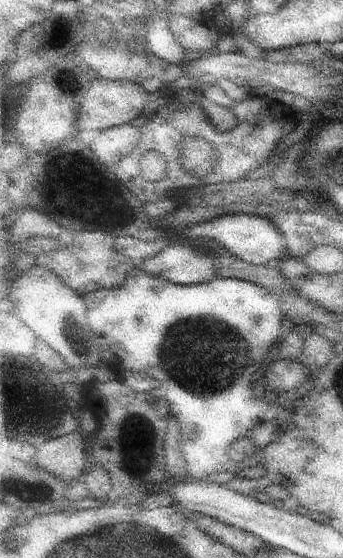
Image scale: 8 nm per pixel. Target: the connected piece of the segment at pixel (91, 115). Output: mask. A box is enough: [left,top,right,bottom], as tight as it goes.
[77,75,150,133]

